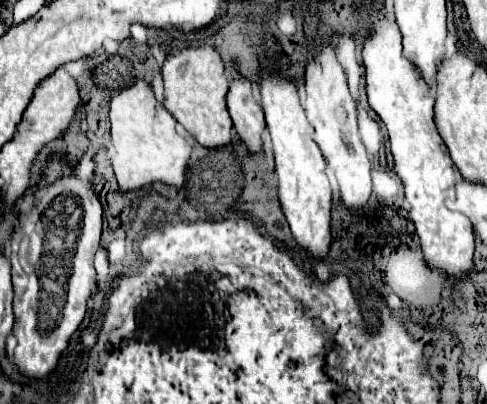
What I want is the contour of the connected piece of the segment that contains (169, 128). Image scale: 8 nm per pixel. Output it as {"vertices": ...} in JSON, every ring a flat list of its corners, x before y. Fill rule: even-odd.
{"vertices":[[139,79,133,87,113,97,109,119,111,119,111,139,115,149,111,165,119,183,119,193,139,191,145,185,153,185,153,183,165,183,175,189,183,187,185,167,191,149,175,129,177,121,163,105,157,103,149,83]]}

